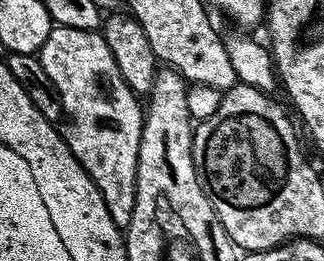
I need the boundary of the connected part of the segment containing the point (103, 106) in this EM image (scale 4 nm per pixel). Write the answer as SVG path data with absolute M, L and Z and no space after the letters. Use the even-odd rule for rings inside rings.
M54 26L47 42L43 42L39 59L61 99L63 120L64 123L69 123L63 128L63 135L71 154L75 154L83 170L87 170L87 174L95 182L99 194L103 194L103 202L107 202L107 210L111 210L111 218L117 227L128 229L131 214L135 210L137 193L137 159L143 123L142 101L131 90L131 86L123 82L123 74L119 74L119 66L115 66L115 58L111 58L111 50L107 50L107 42L100 31L88 32Z

